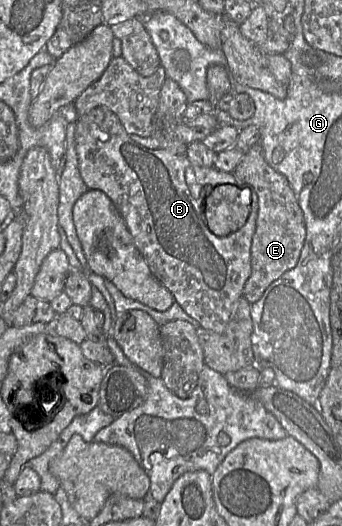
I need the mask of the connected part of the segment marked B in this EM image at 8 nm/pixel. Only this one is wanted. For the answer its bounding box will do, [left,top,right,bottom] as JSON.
[75,107,258,333]

